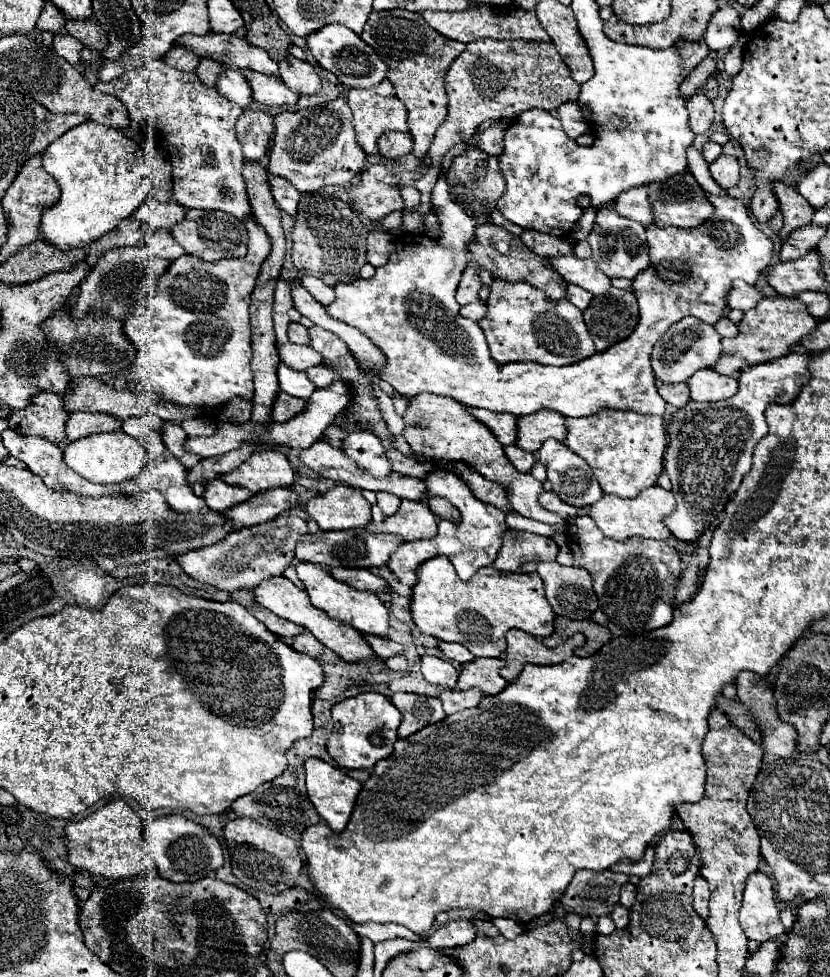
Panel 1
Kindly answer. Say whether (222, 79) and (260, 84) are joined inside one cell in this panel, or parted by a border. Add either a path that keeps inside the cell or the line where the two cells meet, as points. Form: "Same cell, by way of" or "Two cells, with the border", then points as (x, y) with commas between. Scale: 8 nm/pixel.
Two cells, with the border (240, 70), (240, 72), (244, 75), (247, 82), (249, 83), (249, 86), (251, 87), (252, 97), (254, 101)

